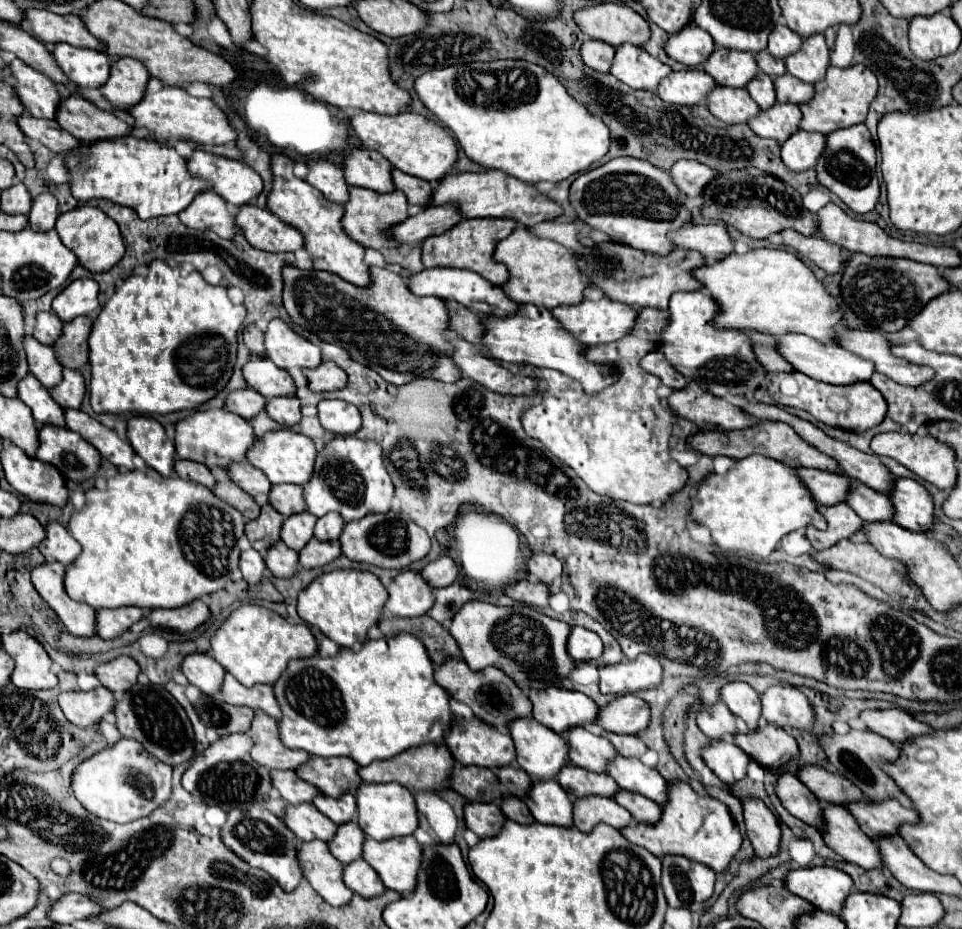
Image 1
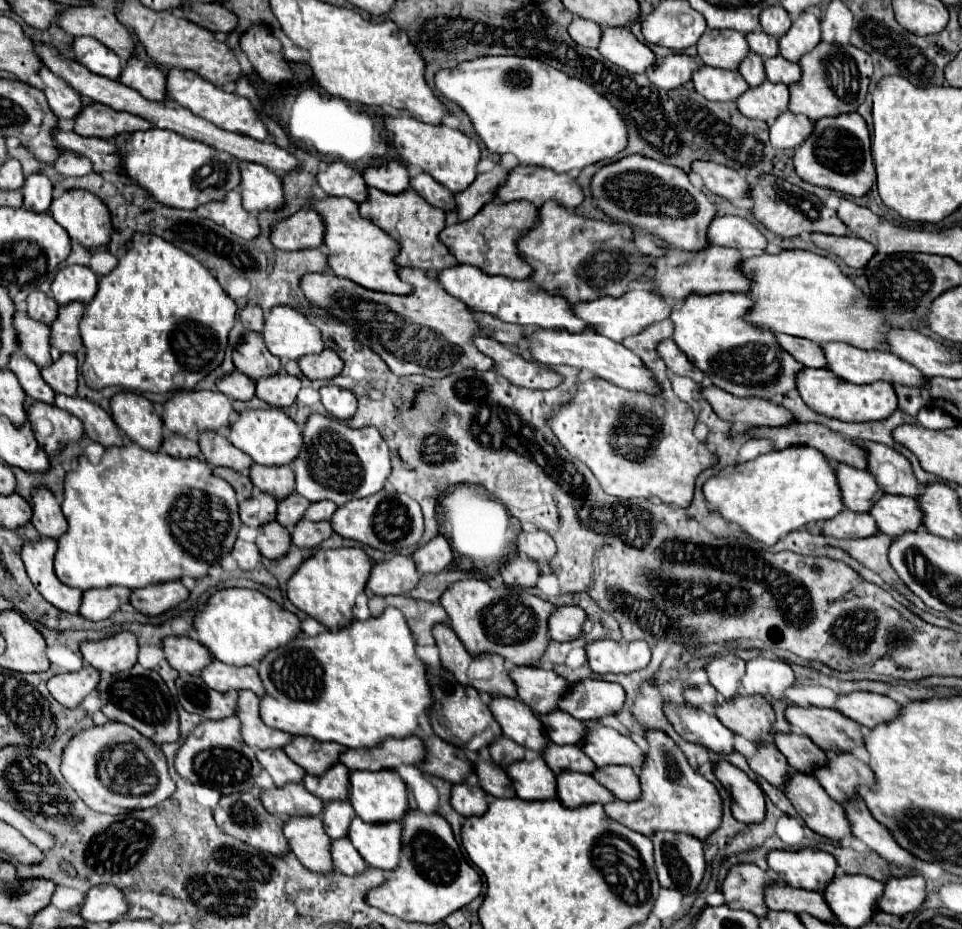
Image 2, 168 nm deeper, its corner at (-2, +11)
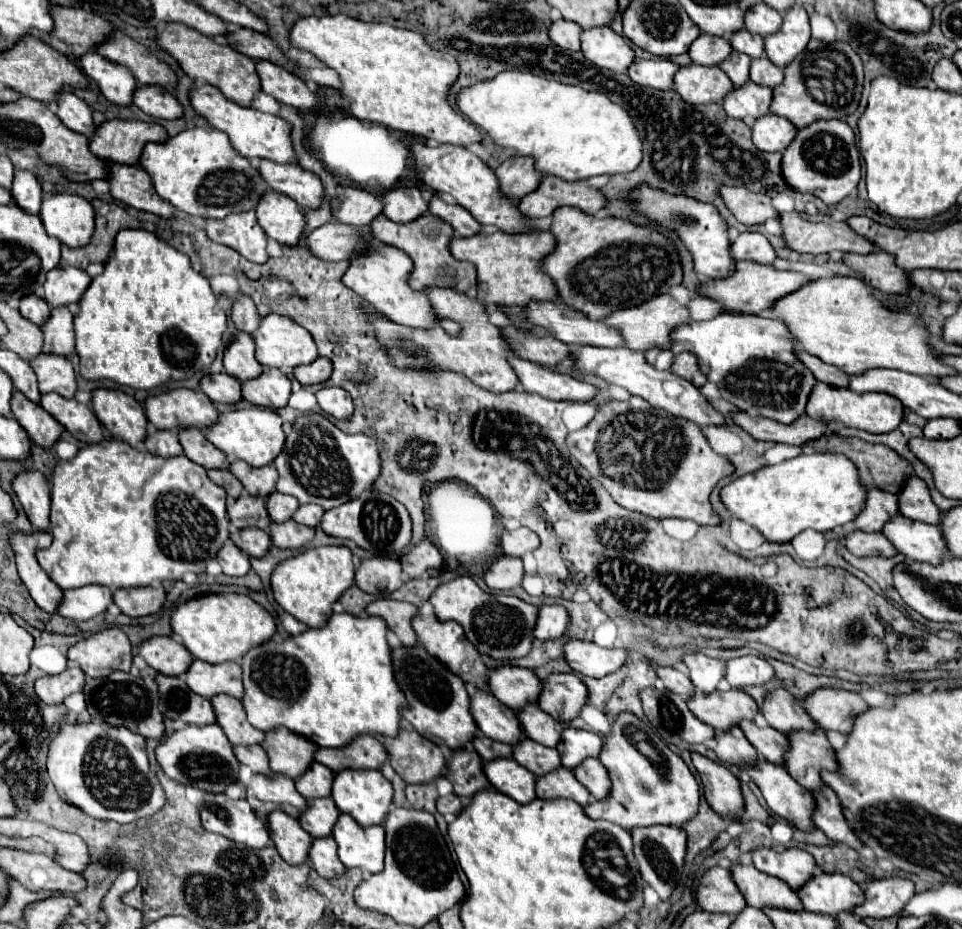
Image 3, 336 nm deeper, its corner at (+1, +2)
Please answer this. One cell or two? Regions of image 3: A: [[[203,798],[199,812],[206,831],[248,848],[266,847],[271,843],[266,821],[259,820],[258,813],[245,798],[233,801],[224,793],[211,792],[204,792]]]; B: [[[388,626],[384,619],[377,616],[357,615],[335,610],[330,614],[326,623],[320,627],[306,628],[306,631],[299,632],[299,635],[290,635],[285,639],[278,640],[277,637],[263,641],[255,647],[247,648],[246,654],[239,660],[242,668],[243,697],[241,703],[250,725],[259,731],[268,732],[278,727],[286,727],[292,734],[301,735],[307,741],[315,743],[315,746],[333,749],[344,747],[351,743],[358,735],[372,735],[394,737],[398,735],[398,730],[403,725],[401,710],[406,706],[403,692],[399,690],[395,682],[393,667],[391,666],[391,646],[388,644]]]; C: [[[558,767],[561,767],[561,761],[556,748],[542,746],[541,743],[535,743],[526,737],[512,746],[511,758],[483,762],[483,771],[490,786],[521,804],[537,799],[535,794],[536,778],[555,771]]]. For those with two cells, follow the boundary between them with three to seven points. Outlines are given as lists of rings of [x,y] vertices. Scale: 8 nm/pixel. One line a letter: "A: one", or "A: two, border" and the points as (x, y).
A: one
B: one
C: two, border (511, 758), (519, 762), (536, 777)

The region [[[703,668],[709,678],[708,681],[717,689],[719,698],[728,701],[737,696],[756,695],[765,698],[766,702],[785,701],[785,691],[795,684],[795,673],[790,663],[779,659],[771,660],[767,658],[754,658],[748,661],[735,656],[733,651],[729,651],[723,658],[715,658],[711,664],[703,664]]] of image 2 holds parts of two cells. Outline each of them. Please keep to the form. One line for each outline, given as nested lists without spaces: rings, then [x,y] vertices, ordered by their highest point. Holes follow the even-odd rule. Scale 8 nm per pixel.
[[[733,651],[723,658],[715,658],[711,664],[703,664],[703,668],[721,700],[728,701],[743,694],[742,679],[746,674],[746,661],[735,656]]]
[[[754,658],[746,661],[746,674],[742,679],[742,691],[744,695],[756,695],[765,698],[766,702],[785,701],[785,691],[795,684],[795,673],[790,663],[779,659]]]

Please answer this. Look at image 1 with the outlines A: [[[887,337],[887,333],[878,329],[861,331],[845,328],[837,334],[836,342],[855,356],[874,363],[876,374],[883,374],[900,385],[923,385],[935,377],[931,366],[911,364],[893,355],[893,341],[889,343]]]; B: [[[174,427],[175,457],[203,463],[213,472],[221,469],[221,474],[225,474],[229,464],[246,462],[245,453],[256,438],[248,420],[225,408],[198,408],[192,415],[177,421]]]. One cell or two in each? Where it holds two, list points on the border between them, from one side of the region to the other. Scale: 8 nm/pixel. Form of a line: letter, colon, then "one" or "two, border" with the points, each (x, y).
A: one
B: one

